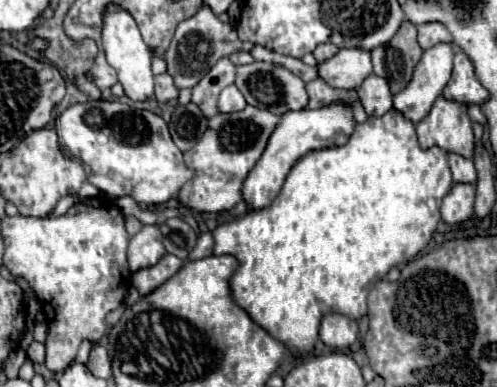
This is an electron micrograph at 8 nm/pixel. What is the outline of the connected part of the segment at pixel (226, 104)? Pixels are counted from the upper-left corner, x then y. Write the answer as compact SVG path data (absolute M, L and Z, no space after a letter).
M235 84L227 86L219 96L219 112L237 112L237 110L243 110L245 106L247 102Z

